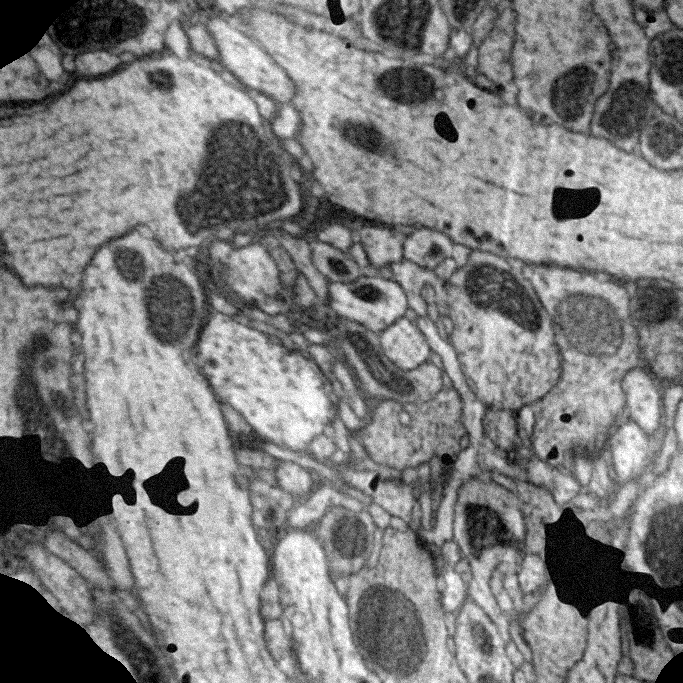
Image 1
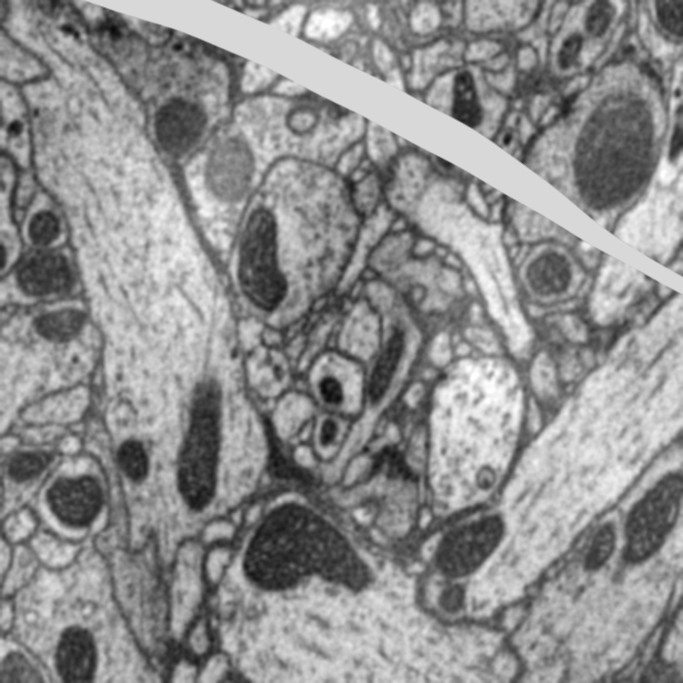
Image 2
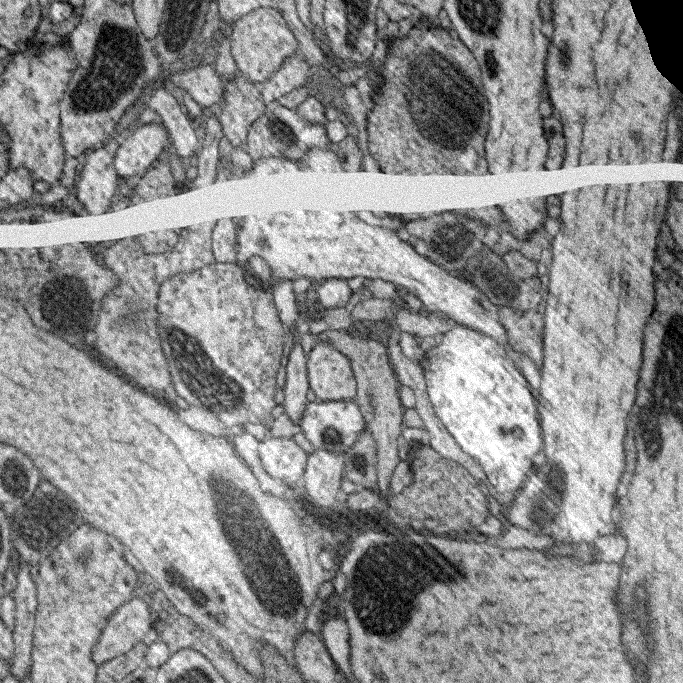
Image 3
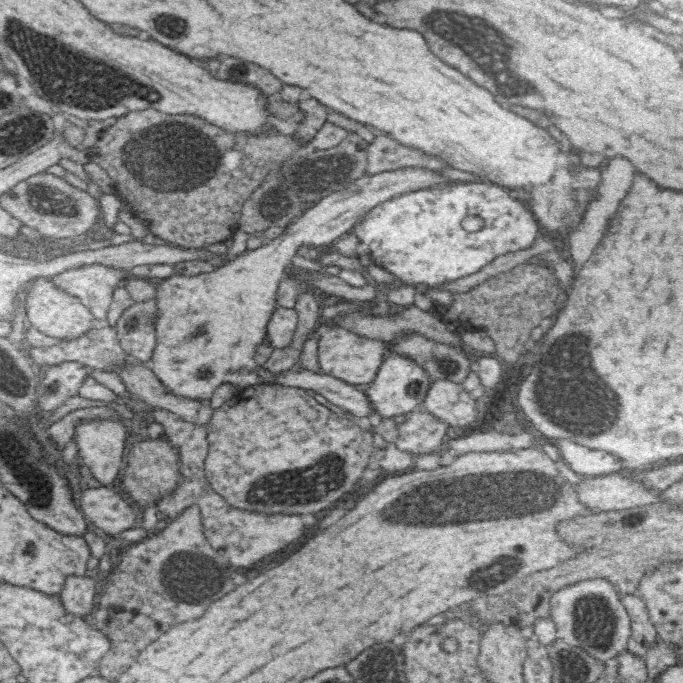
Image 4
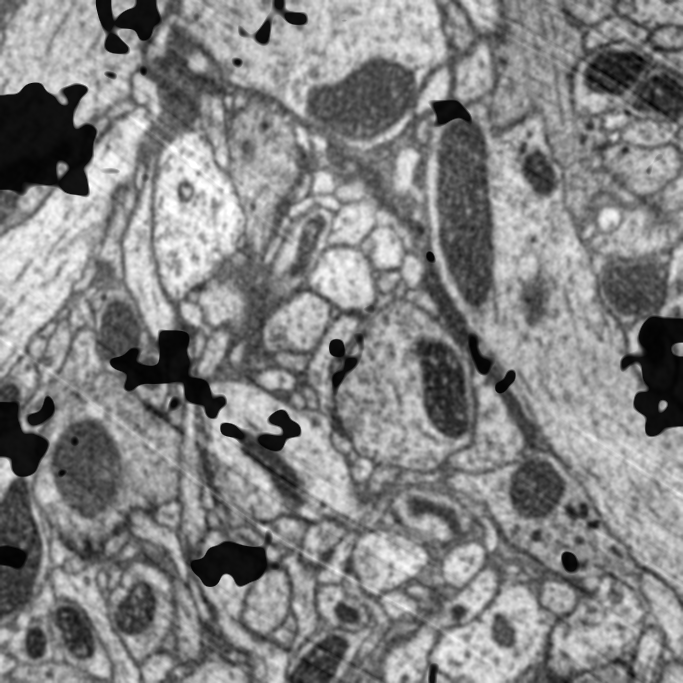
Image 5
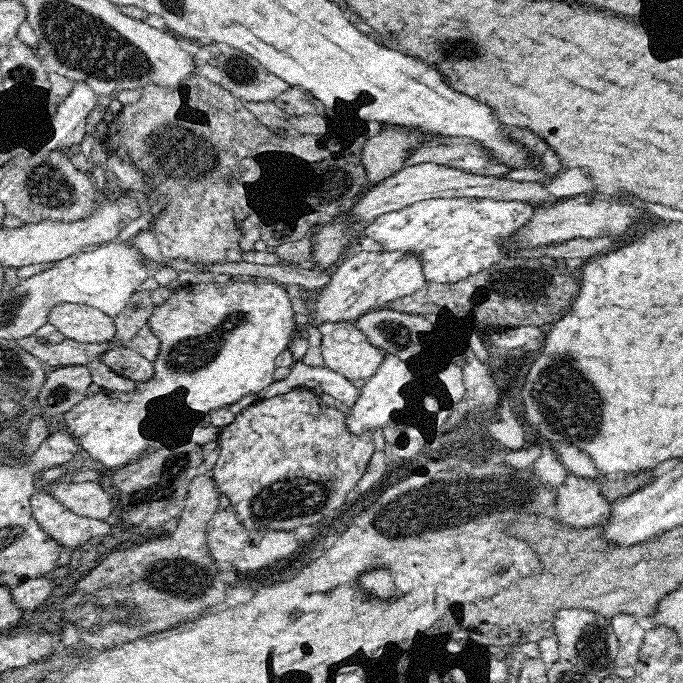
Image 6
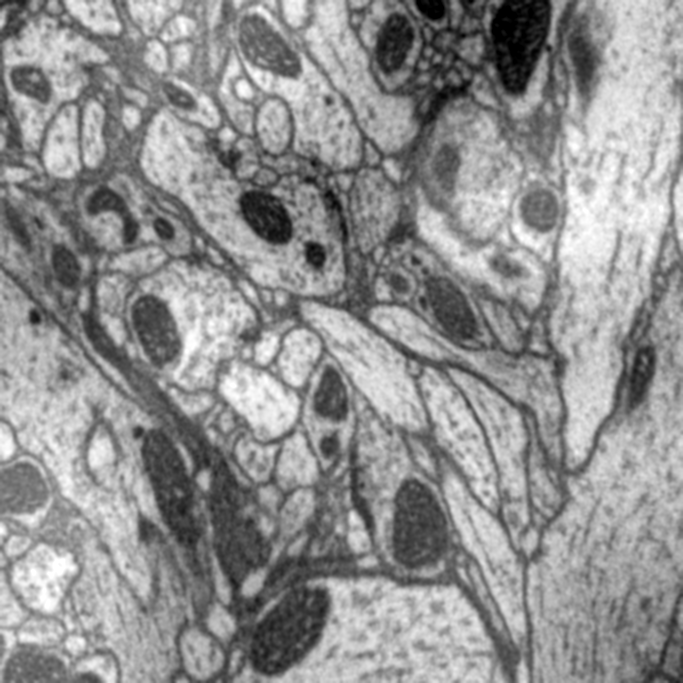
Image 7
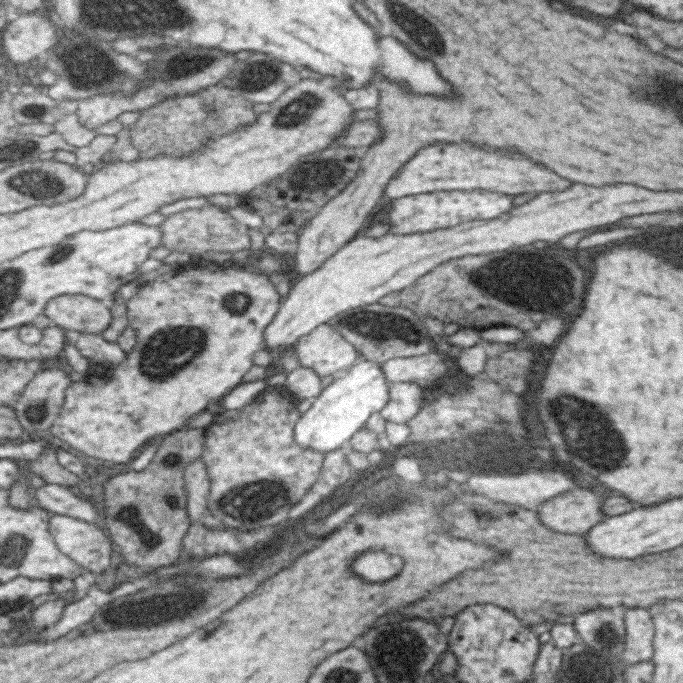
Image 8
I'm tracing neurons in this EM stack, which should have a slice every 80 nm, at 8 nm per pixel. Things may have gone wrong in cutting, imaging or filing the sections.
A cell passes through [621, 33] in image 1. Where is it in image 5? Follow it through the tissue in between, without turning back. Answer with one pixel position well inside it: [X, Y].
[629, 289]

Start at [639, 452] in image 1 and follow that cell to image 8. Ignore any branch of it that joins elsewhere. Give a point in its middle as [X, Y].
[202, 325]

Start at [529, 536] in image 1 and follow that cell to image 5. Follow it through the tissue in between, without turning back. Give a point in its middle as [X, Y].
[303, 605]

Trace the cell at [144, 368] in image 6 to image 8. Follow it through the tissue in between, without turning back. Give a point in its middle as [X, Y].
[97, 350]

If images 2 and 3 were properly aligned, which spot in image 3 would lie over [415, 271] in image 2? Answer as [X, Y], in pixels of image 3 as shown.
[343, 305]

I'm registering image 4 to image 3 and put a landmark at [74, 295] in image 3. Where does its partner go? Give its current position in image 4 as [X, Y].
[187, 568]

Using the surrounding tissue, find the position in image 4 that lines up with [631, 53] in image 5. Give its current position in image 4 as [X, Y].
[617, 643]

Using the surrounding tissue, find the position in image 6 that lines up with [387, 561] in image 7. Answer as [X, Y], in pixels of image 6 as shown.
[548, 319]

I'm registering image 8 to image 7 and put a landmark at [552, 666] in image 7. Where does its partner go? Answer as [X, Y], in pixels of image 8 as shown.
[678, 176]

